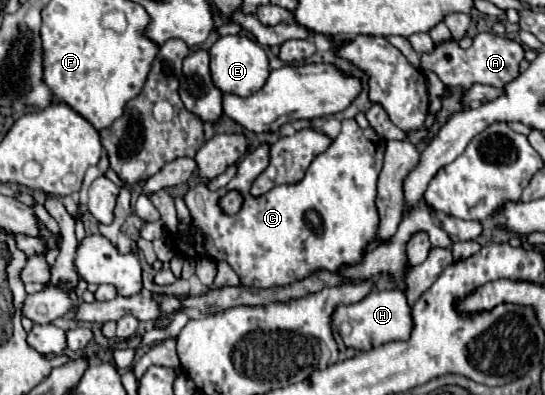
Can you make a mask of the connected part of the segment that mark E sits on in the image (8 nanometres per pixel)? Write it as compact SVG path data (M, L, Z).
M246 34L220 36L216 40L216 44L210 48L210 70L212 70L214 84L224 94L238 94L242 98L258 92L270 74L268 56L266 56L264 48Z

